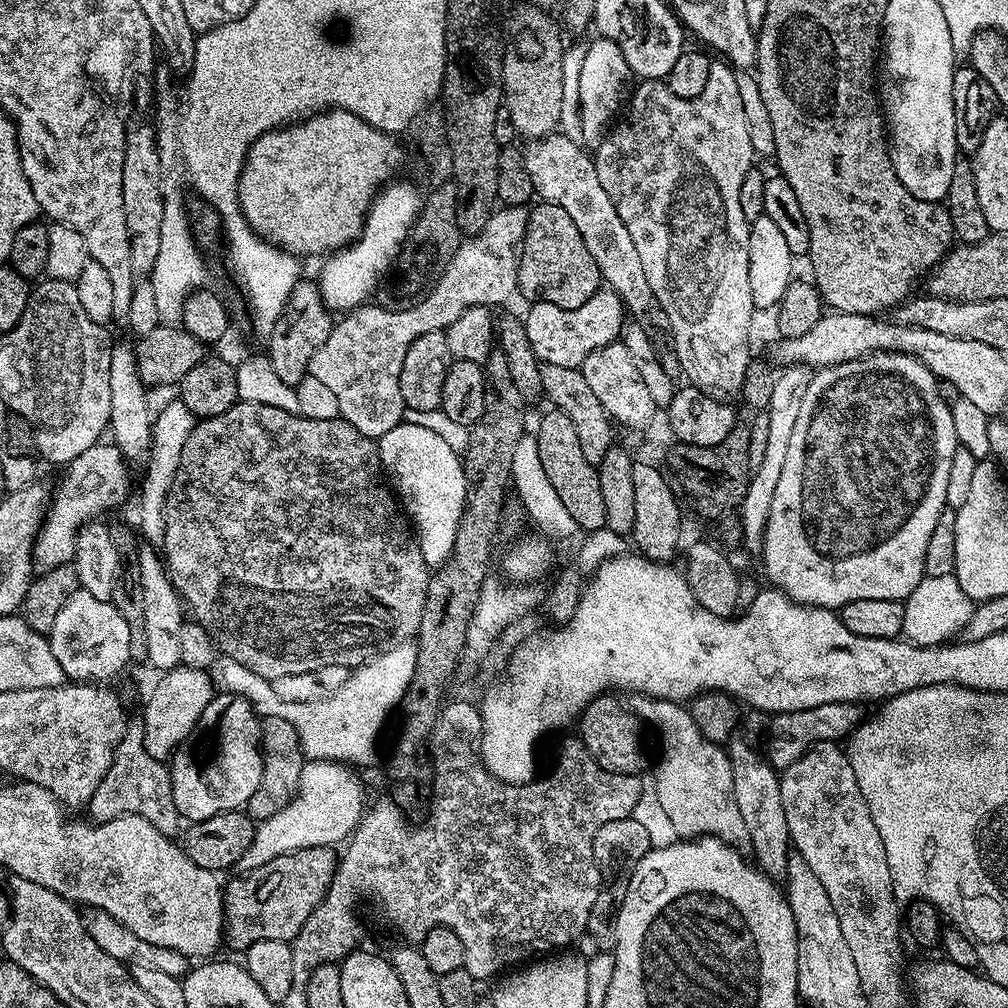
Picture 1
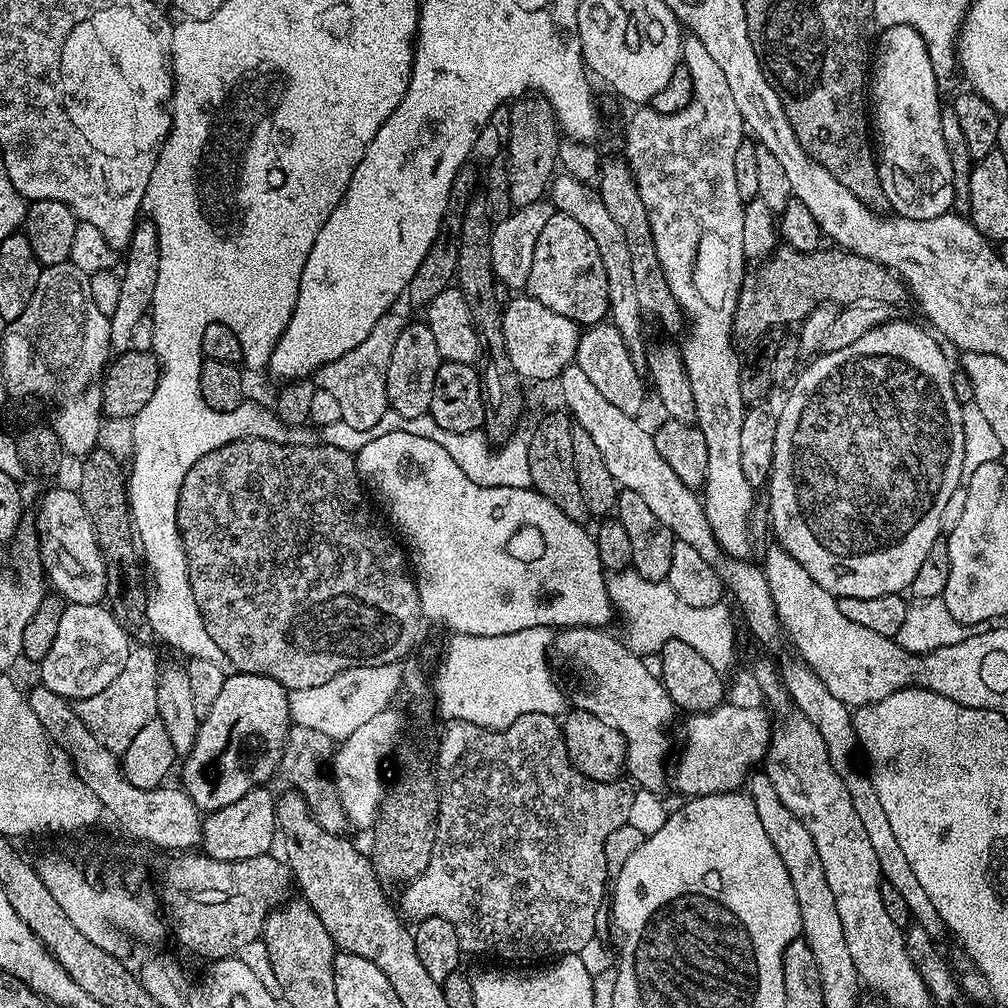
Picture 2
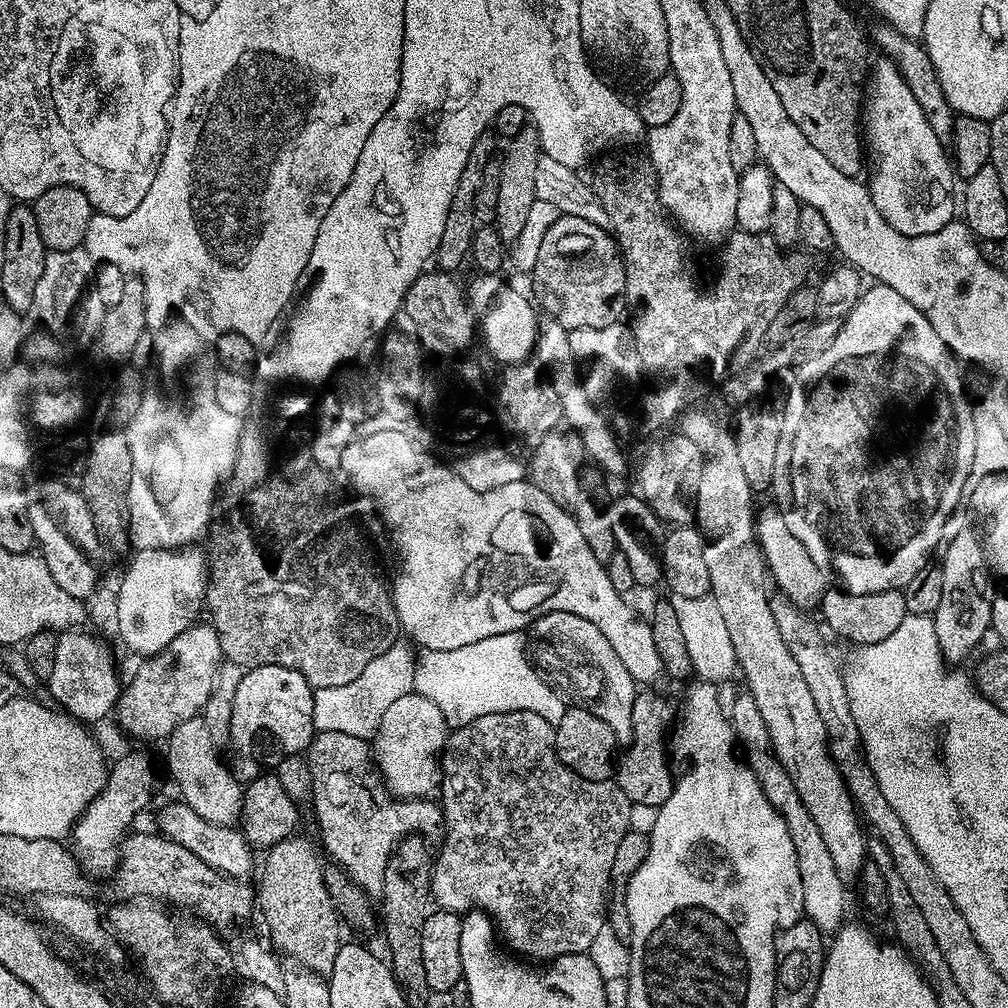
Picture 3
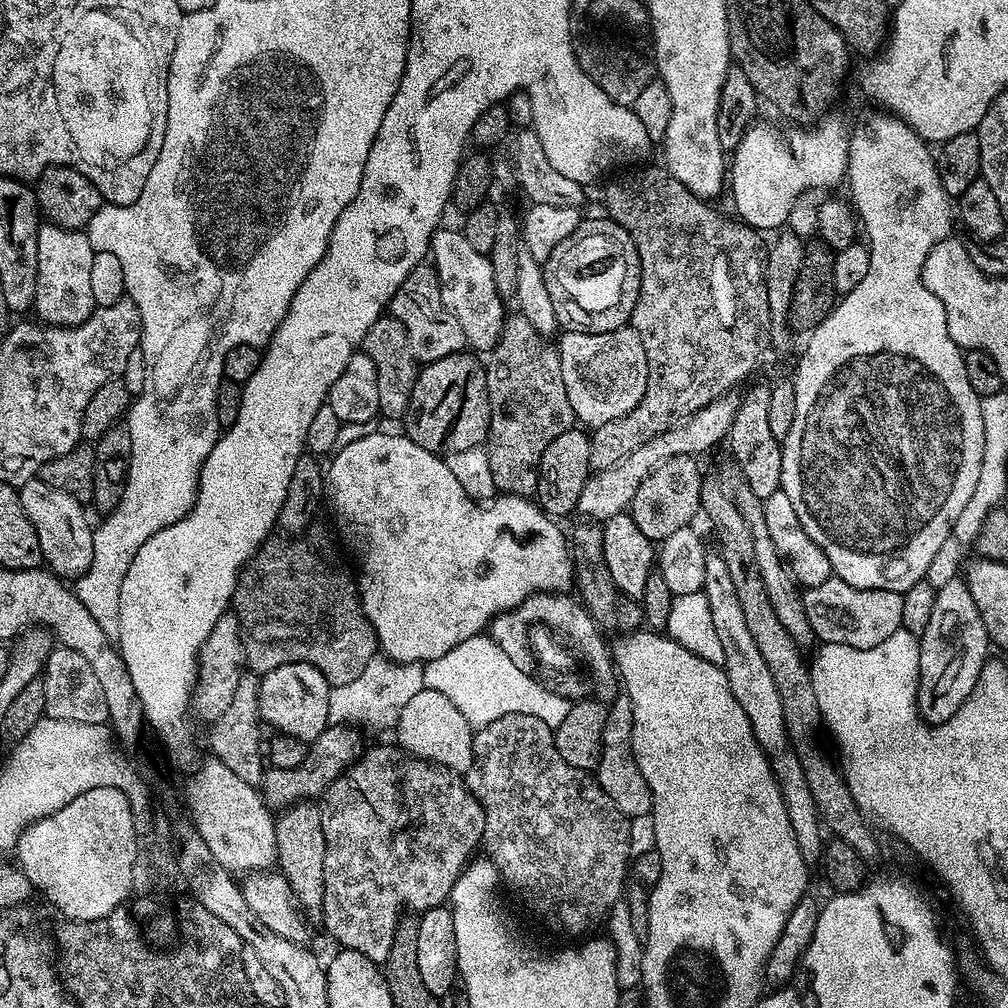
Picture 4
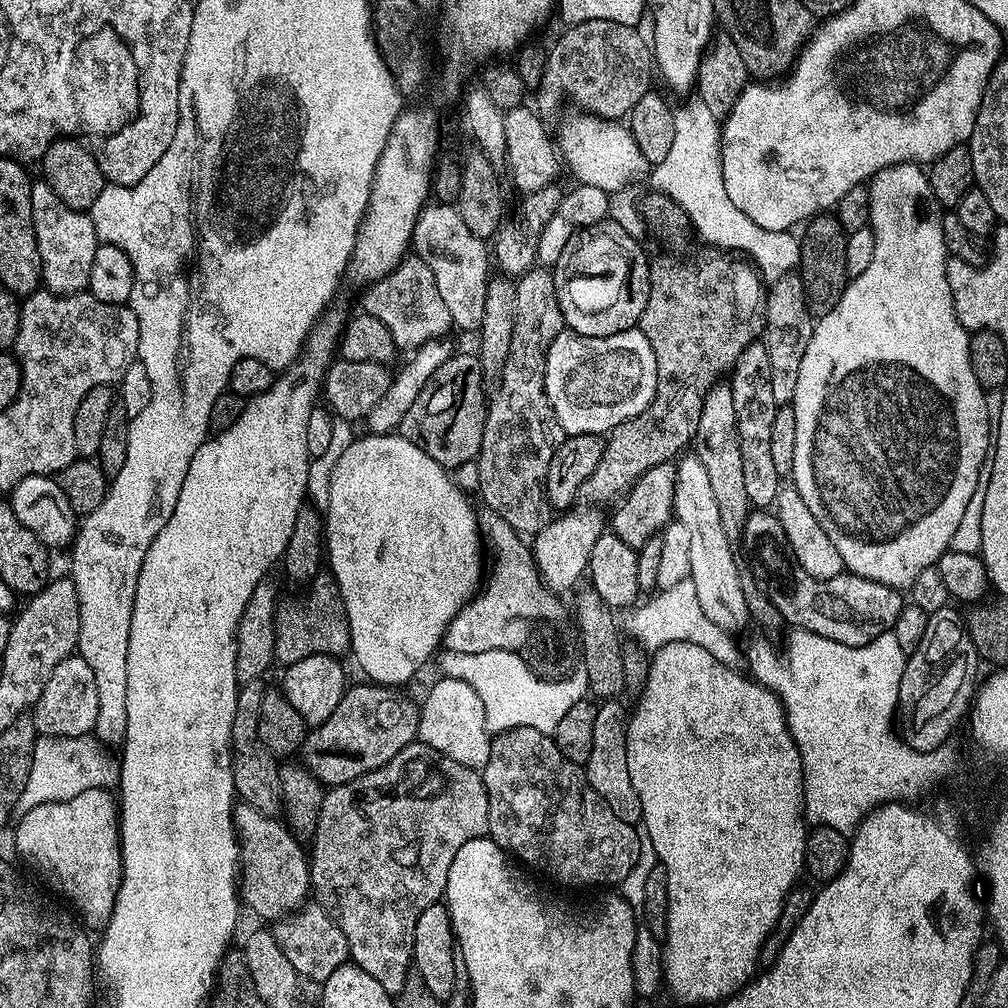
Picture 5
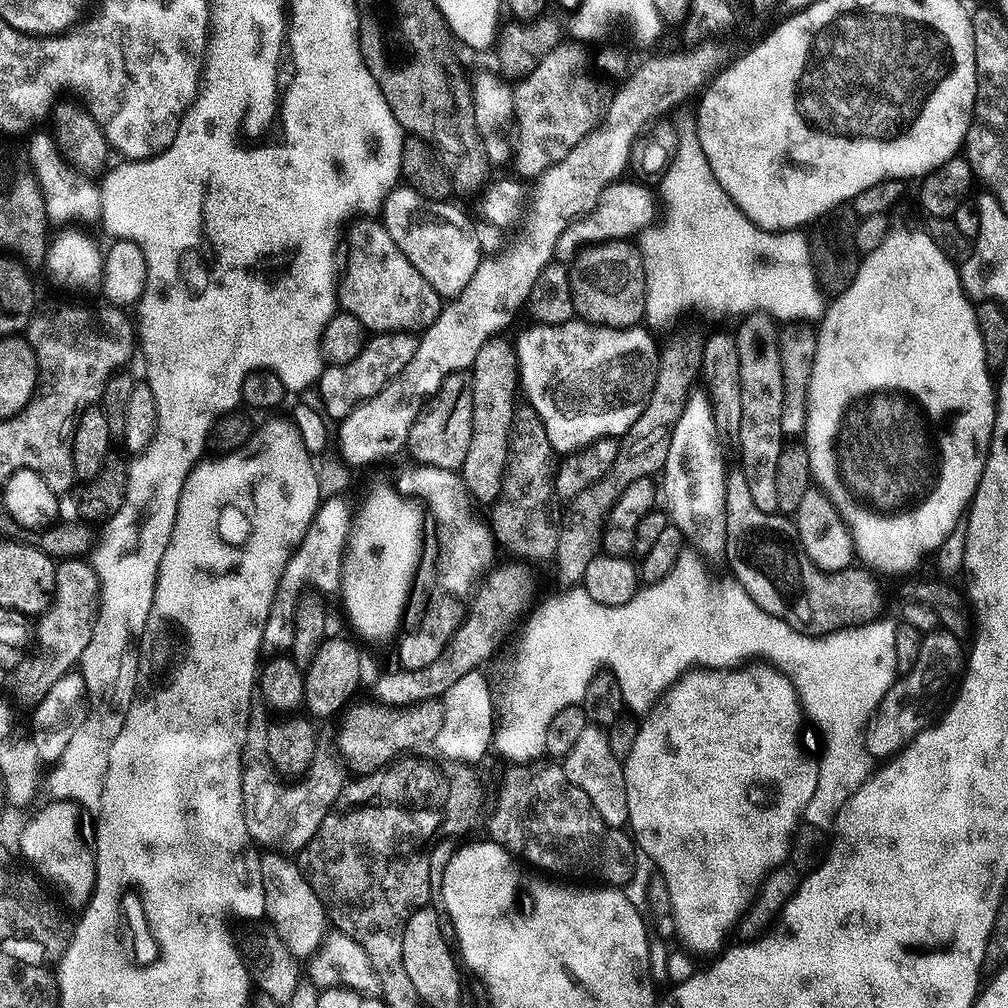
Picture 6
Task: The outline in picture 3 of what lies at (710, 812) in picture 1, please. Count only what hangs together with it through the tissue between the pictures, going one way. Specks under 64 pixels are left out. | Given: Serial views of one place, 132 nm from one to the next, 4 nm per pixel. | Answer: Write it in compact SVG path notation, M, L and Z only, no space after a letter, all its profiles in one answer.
M551 612L542 618L538 618L530 629L531 635L541 636L541 641L545 645L551 640L564 640L564 644L572 644L572 648L580 648L580 652L588 652L600 668L604 668L604 676L608 676L608 696L604 696L604 704L600 704L600 712L597 717L610 726L610 730L615 734L617 741L628 742L632 738L632 707L636 701L638 682L626 670L622 658L618 658L618 653L614 651L614 646L610 646L610 641L594 622L586 622L586 618L578 618L578 614L566 614L565 612Z

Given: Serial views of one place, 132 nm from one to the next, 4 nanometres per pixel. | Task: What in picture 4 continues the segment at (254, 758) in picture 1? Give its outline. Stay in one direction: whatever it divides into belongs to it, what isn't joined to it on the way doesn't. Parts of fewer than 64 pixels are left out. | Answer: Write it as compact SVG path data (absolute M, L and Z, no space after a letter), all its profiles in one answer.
M287 664L278 666L278 670L270 670L260 676L260 693L258 694L258 706L260 718L265 725L277 728L277 733L292 737L301 742L317 740L324 729L329 727L328 720L328 693L330 685L328 679L314 666L309 664Z

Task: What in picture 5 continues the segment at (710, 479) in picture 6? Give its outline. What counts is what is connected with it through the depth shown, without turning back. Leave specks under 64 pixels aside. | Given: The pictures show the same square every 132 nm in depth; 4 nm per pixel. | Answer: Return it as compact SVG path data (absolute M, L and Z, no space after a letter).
M684 454L676 464L676 489L674 490L674 516L690 534L690 579L694 582L694 594L698 594L698 606L726 633L737 634L750 624L746 598L742 594L740 577L742 570L736 566L733 545L722 530L722 518L710 487L706 466L695 454Z

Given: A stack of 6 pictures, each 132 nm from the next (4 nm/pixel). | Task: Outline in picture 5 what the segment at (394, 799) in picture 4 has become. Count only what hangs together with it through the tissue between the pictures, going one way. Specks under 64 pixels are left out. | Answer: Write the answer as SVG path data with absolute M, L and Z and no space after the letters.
M413 742L404 747L386 766L382 766L373 772L362 774L345 784L338 784L329 787L324 794L324 801L320 807L320 813L316 819L316 831L310 848L310 892L315 903L321 904L324 913L334 921L338 930L346 934L348 943L348 954L351 963L366 970L370 978L374 978L382 985L382 990L390 994L395 994L403 990L406 986L406 978L412 963L412 943L414 942L414 926L418 922L418 914L426 910L426 906L437 903L447 893L448 875L450 866L454 862L454 854L466 846L474 838L485 835L488 830L488 799L486 798L486 786L484 777L475 768L467 768L465 764L454 762L446 758L441 752L436 752L430 746L419 742Z

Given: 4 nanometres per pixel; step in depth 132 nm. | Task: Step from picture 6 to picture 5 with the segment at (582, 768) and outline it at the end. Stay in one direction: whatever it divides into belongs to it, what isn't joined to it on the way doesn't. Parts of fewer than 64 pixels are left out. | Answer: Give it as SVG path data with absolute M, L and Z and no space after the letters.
M608 698L597 707L594 718L594 746L590 750L590 758L586 765L588 784L622 818L622 822L636 826L642 820L642 806L638 798L638 790L634 790L634 782L630 782L630 770L626 766L626 750L628 749L628 730L626 727L626 708L616 698Z

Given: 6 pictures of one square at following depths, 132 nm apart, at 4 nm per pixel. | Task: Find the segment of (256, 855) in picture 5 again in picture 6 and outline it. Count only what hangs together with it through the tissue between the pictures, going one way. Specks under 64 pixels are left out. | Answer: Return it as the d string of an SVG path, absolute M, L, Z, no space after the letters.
M268 850L261 855L264 916L278 938L286 942L286 950L290 950L298 958L307 958L324 941L330 921L324 915L324 907L318 894L314 894L310 882L304 877L303 867L292 860L291 855L279 850Z

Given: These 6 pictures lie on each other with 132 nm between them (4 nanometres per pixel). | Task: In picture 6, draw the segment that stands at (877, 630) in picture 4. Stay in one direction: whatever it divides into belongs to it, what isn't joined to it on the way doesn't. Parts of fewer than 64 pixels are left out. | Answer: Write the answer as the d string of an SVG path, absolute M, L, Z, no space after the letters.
M731 471L726 478L726 546L724 547L723 559L728 560L729 566L732 567L732 572L736 575L733 576L735 583L739 584L746 594L750 594L750 598L754 603L762 606L762 610L766 610L766 614L774 614L774 618L782 618L782 622L786 622L794 630L803 632L806 636L825 636L831 632L842 632L846 628L860 628L863 624L871 624L873 620L877 619L883 613L880 611L884 608L884 596L880 593L879 582L876 581L879 579L864 566L849 566L837 572L823 572L818 566L814 566L812 559L800 547L800 538L796 534L793 521L784 514L758 510L758 505L755 504L754 498L750 498L750 486L746 486L743 471L735 471L734 473Z

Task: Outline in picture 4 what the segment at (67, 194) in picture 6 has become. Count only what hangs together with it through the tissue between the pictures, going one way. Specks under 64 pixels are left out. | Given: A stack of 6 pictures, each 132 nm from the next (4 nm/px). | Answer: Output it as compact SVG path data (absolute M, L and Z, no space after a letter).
M51 222L41 223L38 230L38 286L34 312L43 323L58 328L74 328L85 324L96 311L90 286L90 265L94 249L83 231L60 228Z

